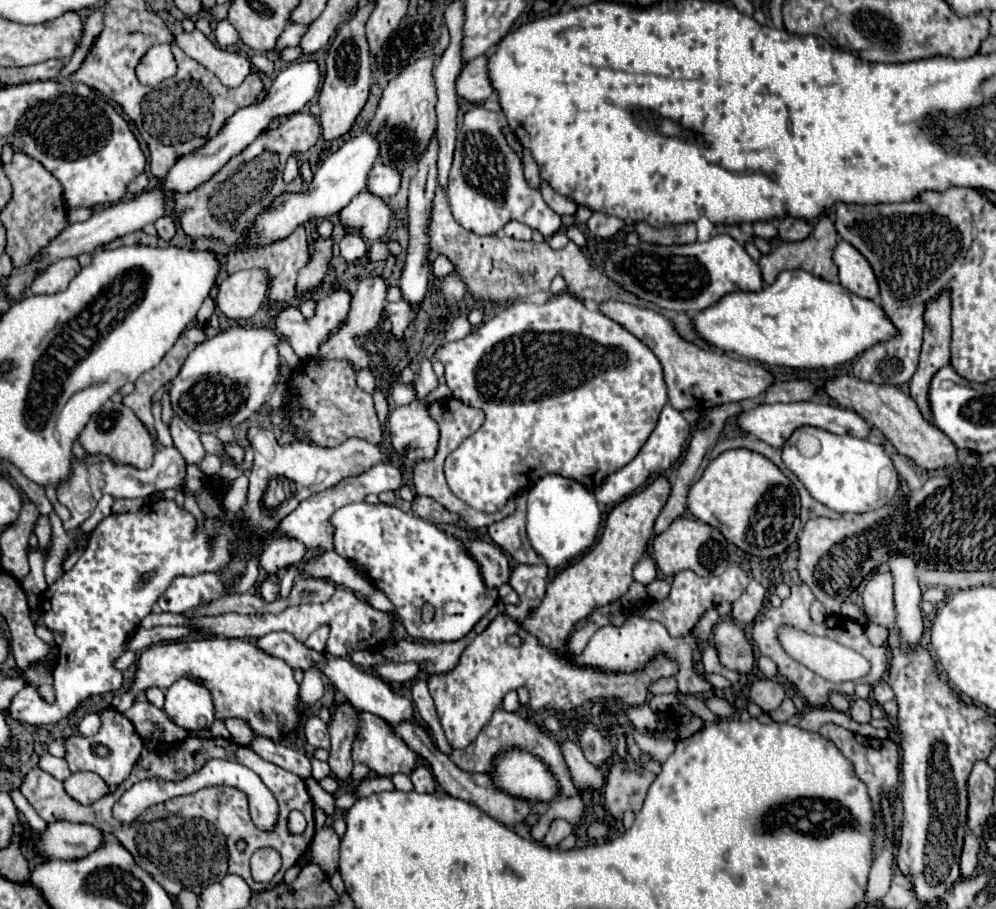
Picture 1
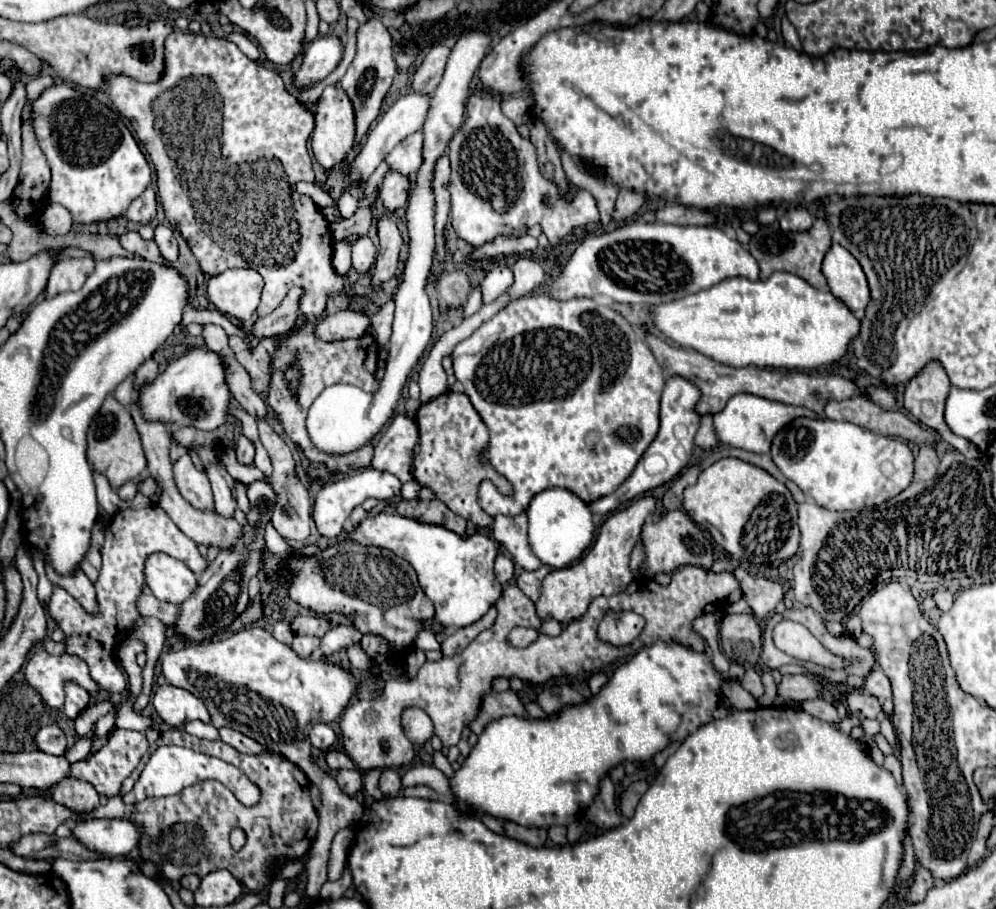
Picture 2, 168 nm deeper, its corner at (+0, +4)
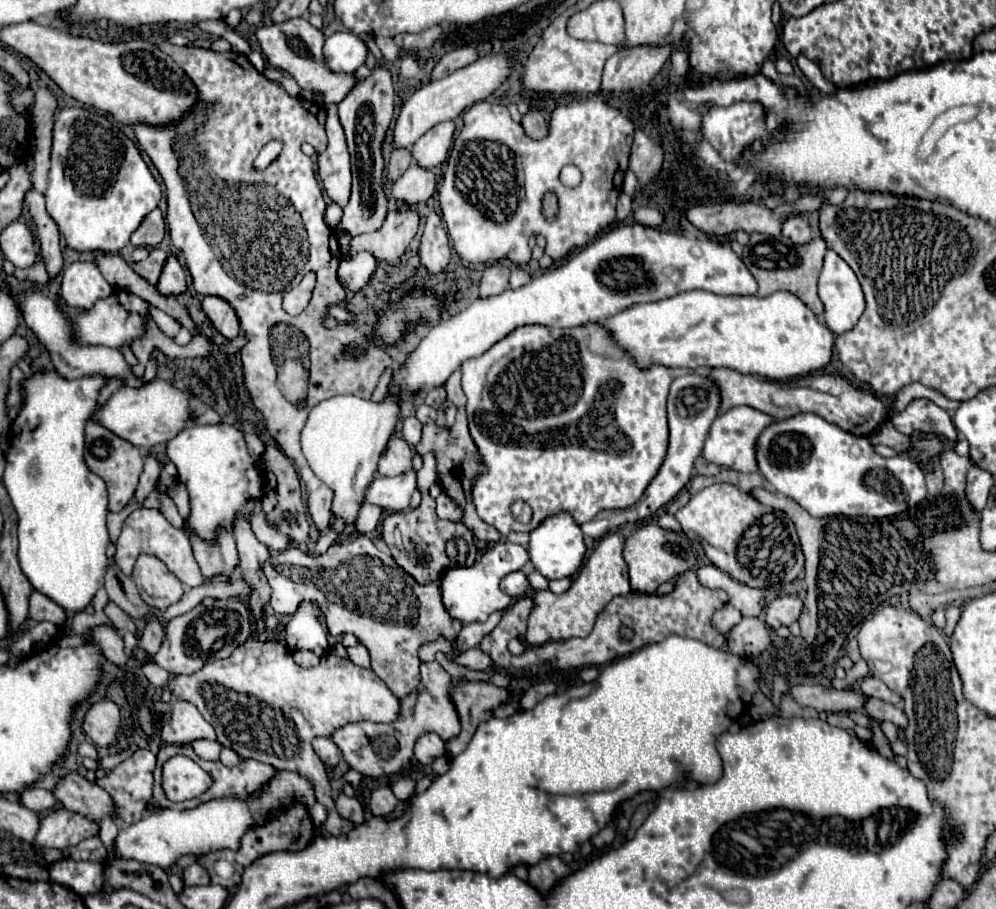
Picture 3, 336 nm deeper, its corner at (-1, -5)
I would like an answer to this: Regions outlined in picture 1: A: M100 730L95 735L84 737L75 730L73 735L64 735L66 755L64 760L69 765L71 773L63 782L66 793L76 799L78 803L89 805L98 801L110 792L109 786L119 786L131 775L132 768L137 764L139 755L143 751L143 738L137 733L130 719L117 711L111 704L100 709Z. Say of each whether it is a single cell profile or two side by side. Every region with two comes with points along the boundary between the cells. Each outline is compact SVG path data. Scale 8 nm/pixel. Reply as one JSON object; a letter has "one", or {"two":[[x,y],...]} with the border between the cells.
{"A":{"two":[[73,774],[77,770],[92,770],[108,786]]}}

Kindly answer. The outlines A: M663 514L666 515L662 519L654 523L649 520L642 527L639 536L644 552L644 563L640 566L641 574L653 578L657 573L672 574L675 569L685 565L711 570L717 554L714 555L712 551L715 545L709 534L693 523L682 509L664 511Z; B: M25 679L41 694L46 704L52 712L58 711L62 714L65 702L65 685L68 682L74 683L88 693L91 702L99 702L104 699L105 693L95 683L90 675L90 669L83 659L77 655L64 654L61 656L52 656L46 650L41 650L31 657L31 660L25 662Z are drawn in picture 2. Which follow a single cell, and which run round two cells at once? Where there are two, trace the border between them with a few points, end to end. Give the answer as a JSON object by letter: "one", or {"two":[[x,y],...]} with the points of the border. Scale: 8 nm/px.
{"A":"one","B":"one"}

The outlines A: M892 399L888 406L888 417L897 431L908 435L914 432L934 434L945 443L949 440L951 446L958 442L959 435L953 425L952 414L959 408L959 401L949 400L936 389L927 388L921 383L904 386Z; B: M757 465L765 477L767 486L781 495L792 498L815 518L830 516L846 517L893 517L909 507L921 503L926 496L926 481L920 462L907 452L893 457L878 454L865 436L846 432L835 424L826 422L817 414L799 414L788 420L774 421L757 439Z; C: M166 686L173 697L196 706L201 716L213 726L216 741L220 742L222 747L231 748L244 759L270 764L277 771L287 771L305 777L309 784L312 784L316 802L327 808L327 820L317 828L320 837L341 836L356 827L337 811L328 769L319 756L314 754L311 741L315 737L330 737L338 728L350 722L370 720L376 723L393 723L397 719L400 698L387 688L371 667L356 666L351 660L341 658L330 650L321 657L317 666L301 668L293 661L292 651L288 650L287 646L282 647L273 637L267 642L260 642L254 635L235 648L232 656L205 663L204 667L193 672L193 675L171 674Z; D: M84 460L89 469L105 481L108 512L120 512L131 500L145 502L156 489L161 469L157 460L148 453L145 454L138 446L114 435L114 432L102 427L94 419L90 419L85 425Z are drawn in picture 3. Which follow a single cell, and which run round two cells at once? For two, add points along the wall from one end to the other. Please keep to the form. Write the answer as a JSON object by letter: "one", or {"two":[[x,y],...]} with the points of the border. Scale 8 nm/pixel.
{"A":{"two":[[951,414],[930,399],[920,397],[913,399],[901,411],[889,417]]},"B":"one","C":"one","D":{"two":[[145,454],[143,457],[143,469],[132,493],[132,499]]}}

